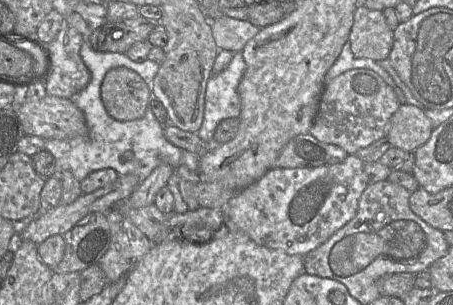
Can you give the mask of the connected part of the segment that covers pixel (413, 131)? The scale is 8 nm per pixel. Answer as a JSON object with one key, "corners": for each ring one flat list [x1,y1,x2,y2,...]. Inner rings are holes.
{"corners":[[403,103,390,119,386,138,391,147,414,152,428,141,432,130,431,120,421,109]]}

